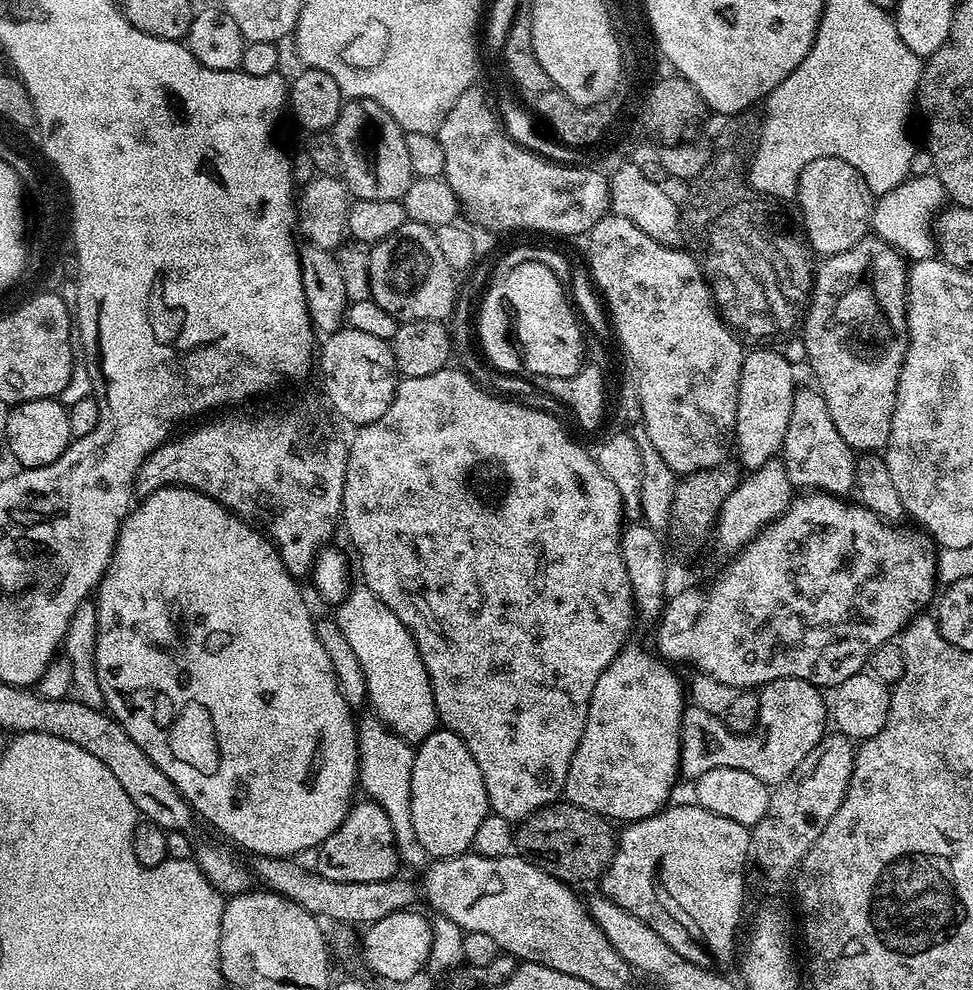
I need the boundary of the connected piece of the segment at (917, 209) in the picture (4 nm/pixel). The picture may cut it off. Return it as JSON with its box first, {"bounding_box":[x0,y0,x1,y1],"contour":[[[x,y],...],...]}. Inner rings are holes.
{"bounding_box":[870,174,946,262],"contour":[[[935,174],[915,176],[903,180],[898,187],[875,201],[870,225],[871,231],[879,239],[886,241],[901,256],[912,262],[926,260],[933,255],[934,221],[946,204],[944,187]]]}

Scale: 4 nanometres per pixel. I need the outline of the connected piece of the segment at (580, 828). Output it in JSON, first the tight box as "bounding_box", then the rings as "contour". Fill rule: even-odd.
{"bounding_box":[515,802,617,886],"contour":[[[567,802],[547,804],[519,821],[515,829],[516,852],[546,874],[563,880],[569,886],[580,886],[583,880],[599,881],[608,871],[616,853],[617,833],[605,817],[582,806]]]}

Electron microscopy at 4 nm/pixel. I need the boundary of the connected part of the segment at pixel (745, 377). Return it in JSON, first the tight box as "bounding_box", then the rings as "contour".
{"bounding_box":[735,348,798,469],"contour":[[[756,348],[745,351],[742,362],[742,374],[738,382],[738,414],[736,415],[735,451],[740,451],[740,460],[745,469],[761,468],[766,462],[777,459],[781,455],[786,430],[790,426],[790,414],[794,410],[794,394],[798,387],[796,376],[792,373],[792,364],[780,352],[772,348]]]}

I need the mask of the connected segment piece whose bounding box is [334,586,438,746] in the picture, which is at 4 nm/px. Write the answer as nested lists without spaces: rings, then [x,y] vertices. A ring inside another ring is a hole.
[[[363,586],[349,587],[348,595],[340,601],[335,612],[336,624],[342,634],[346,634],[358,662],[362,662],[371,711],[403,740],[419,746],[431,732],[436,731],[438,717],[428,671],[410,630],[400,621],[398,614],[394,614],[394,610],[374,594],[374,590]]]

